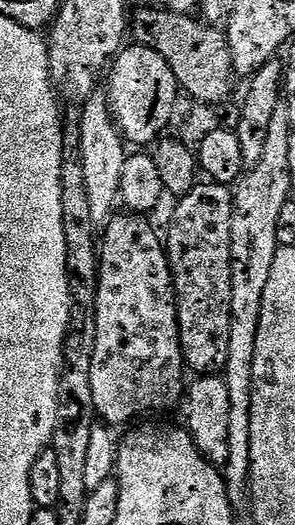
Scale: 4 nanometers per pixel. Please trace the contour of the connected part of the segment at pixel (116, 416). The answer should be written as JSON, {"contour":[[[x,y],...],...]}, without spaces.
{"contour":[[[118,212],[111,217],[110,221],[106,223],[104,227],[104,233],[100,238],[100,265],[98,268],[98,295],[95,300],[95,322],[96,322],[96,334],[95,334],[95,350],[94,350],[94,359],[92,360],[91,366],[91,382],[92,382],[92,400],[94,401],[94,413],[97,415],[99,419],[105,425],[111,428],[119,428],[118,426],[126,426],[129,427],[131,424],[129,422],[134,422],[137,418],[142,418],[145,414],[162,414],[165,410],[170,410],[174,405],[177,404],[178,401],[180,403],[183,401],[184,395],[187,393],[188,389],[188,378],[185,378],[182,375],[182,370],[185,371],[187,369],[186,360],[182,357],[182,341],[180,340],[180,336],[178,335],[178,305],[176,304],[176,296],[174,295],[174,278],[170,274],[170,262],[166,259],[166,247],[164,245],[163,239],[160,237],[160,234],[157,234],[154,231],[154,226],[150,223],[151,219],[149,217],[135,214],[133,212]]]}

